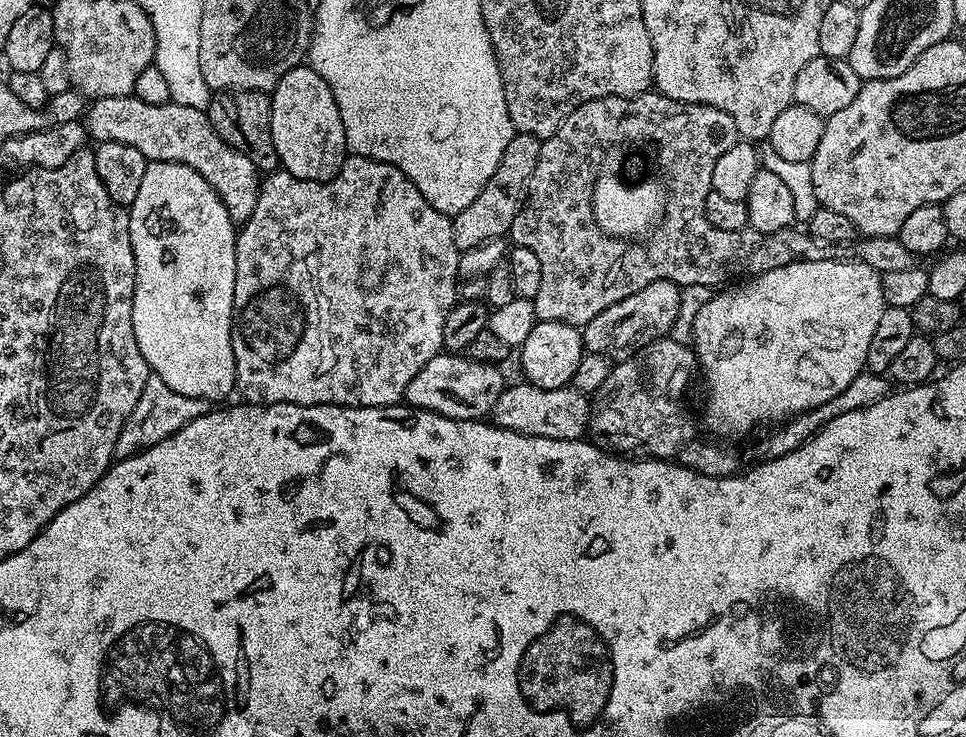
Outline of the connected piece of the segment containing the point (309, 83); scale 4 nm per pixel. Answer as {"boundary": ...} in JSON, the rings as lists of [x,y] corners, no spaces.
{"boundary":[[[310,66],[295,68],[276,83],[270,99],[274,150],[278,150],[280,168],[303,180],[329,180],[338,175],[350,153],[338,102],[334,102],[323,78]]]}

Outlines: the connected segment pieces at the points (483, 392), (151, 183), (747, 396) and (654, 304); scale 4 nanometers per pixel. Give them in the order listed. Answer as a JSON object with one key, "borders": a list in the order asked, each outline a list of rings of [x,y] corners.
{"borders":[[[[441,354],[430,358],[430,362],[414,374],[414,382],[405,390],[404,400],[411,407],[437,412],[446,418],[478,420],[491,413],[494,402],[498,402],[506,387],[506,379],[500,371],[495,364],[470,360],[464,354]]],[[[151,161],[146,166],[146,174],[142,178],[142,187],[139,188],[134,202],[128,208],[130,222],[130,242],[134,250],[136,263],[136,289],[132,299],[132,325],[134,338],[138,342],[138,350],[142,350],[142,358],[146,358],[151,375],[162,378],[170,390],[178,390],[186,398],[202,398],[209,402],[224,402],[231,392],[237,391],[236,363],[232,353],[232,307],[234,306],[234,270],[236,269],[236,233],[237,225],[230,218],[226,206],[220,200],[220,195],[194,170],[178,162]]],[[[855,258],[799,260],[798,262],[790,262],[781,268],[766,270],[766,274],[758,274],[737,283],[735,286],[725,287],[715,294],[709,295],[708,301],[700,307],[694,318],[690,337],[690,344],[696,353],[699,371],[701,373],[704,371],[704,388],[708,391],[708,397],[704,400],[703,427],[709,433],[717,432],[717,434],[712,434],[720,438],[744,436],[755,424],[769,423],[768,425],[771,425],[773,422],[783,422],[789,416],[797,416],[803,412],[814,410],[814,406],[822,406],[822,402],[830,402],[830,398],[842,394],[842,390],[846,390],[846,386],[850,386],[850,382],[854,382],[854,378],[858,378],[858,374],[865,371],[864,363],[866,362],[866,354],[870,351],[870,342],[874,339],[874,329],[878,327],[878,321],[882,318],[886,307],[880,278],[881,273],[874,271],[873,268]]],[[[659,280],[650,282],[650,286],[642,286],[642,290],[630,294],[630,298],[622,298],[622,302],[614,302],[614,306],[606,306],[602,314],[590,318],[590,322],[583,325],[585,349],[605,354],[628,354],[643,340],[667,337],[678,318],[681,291],[680,285],[669,280]]]]}

